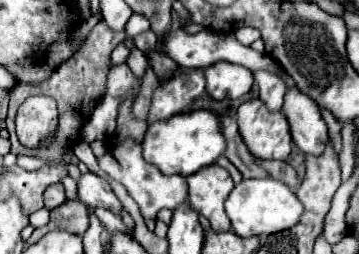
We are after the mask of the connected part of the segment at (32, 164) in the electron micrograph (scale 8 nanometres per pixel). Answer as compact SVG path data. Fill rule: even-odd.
M20 155L17 158L17 164L25 170L33 171L43 166L51 166L53 162L47 162L33 156Z

